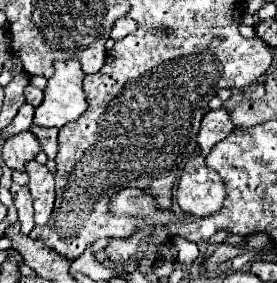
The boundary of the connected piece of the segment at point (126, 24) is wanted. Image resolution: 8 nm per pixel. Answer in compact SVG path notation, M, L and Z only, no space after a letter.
M125 16L125 18L119 18L119 20L113 24L113 28L111 28L111 38L113 38L113 40L119 40L119 38L123 38L123 36L127 36L127 34L133 34L135 30L137 30L137 22L135 22L133 18Z

